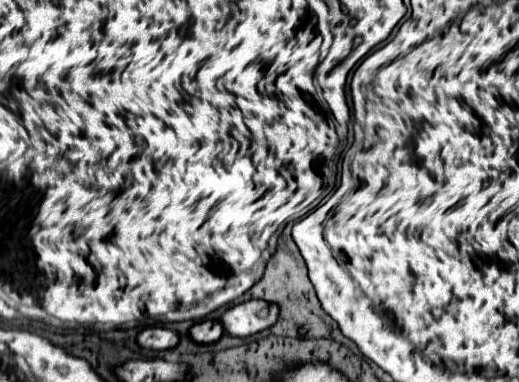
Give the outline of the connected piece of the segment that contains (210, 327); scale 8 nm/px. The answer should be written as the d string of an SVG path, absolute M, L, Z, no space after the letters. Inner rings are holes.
M206 320L206 322L198 322L190 328L188 336L198 342L198 344L212 344L216 342L220 336L224 334L222 330L222 324L220 322L212 322L212 320Z

